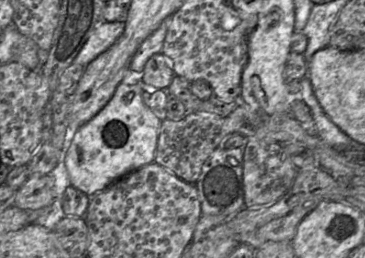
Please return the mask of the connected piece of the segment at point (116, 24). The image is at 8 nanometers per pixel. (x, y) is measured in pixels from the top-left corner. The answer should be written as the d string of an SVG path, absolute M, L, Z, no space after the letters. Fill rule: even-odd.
M125 17L122 21L102 22L93 30L73 62L83 66L88 65L121 36L124 28Z

